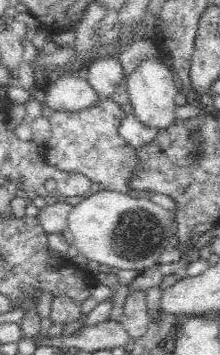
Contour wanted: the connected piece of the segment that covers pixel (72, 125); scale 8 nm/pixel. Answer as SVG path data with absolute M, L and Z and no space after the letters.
M104 99L81 111L57 111L44 106L43 116L51 124L51 135L44 145L45 162L62 172L88 177L92 194L116 192L142 198L144 191L132 189L131 180L143 173L143 164L138 158L137 149L130 146L119 133L126 115L112 99Z

